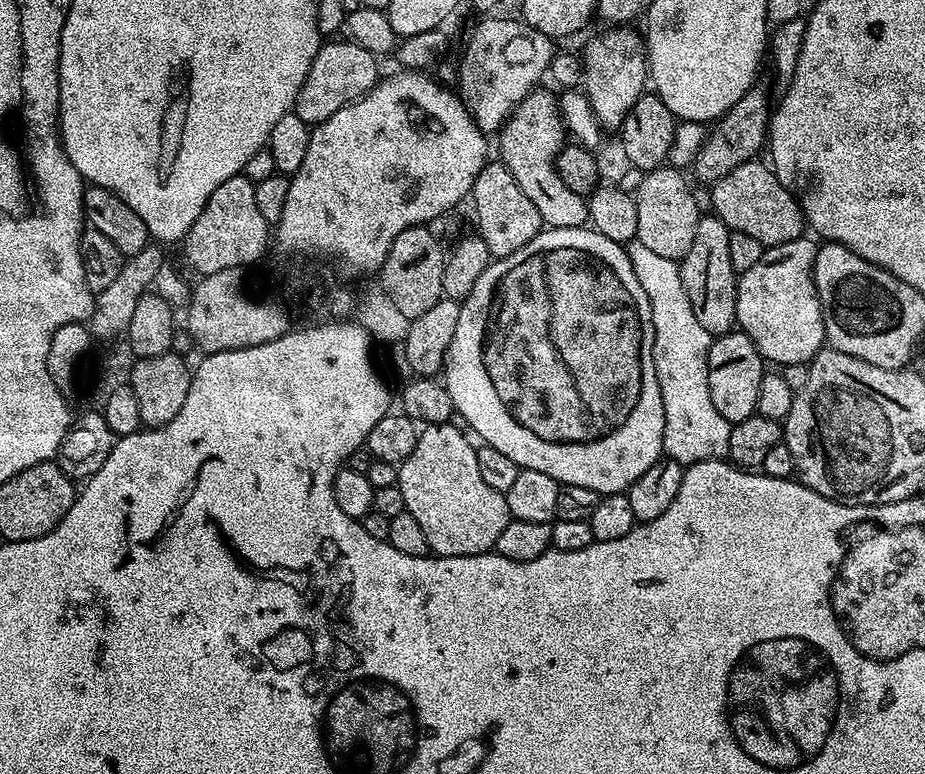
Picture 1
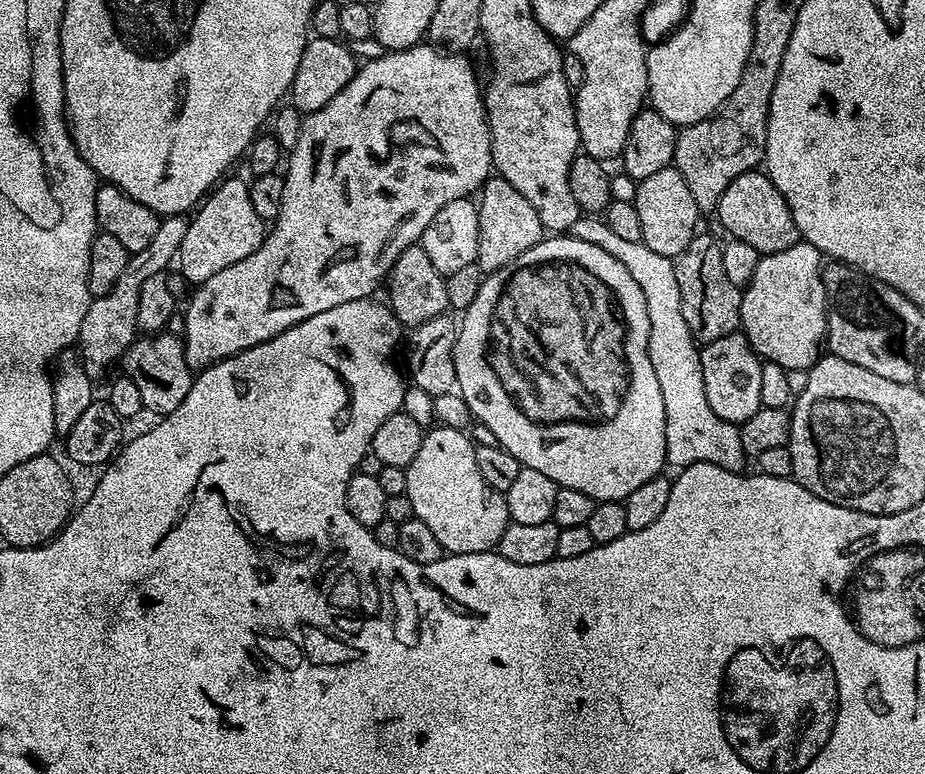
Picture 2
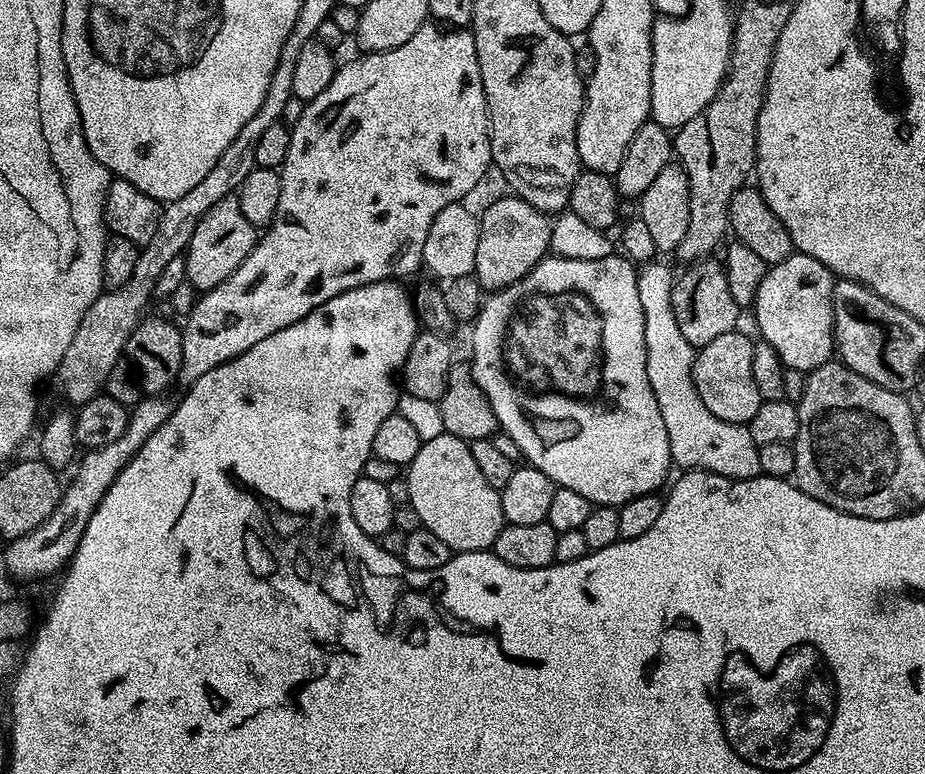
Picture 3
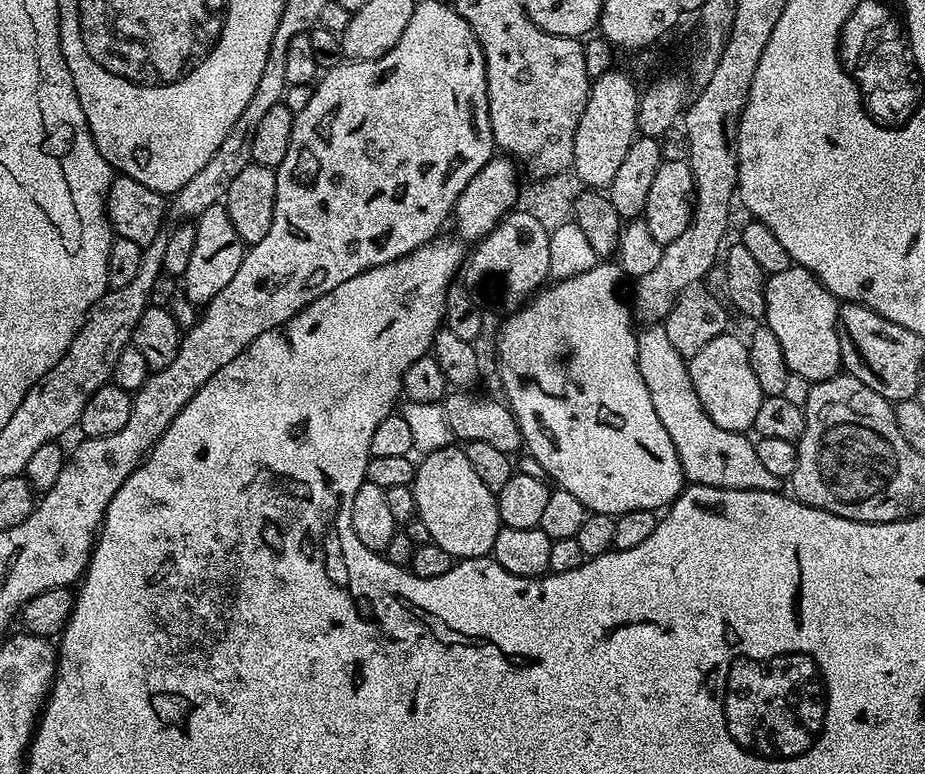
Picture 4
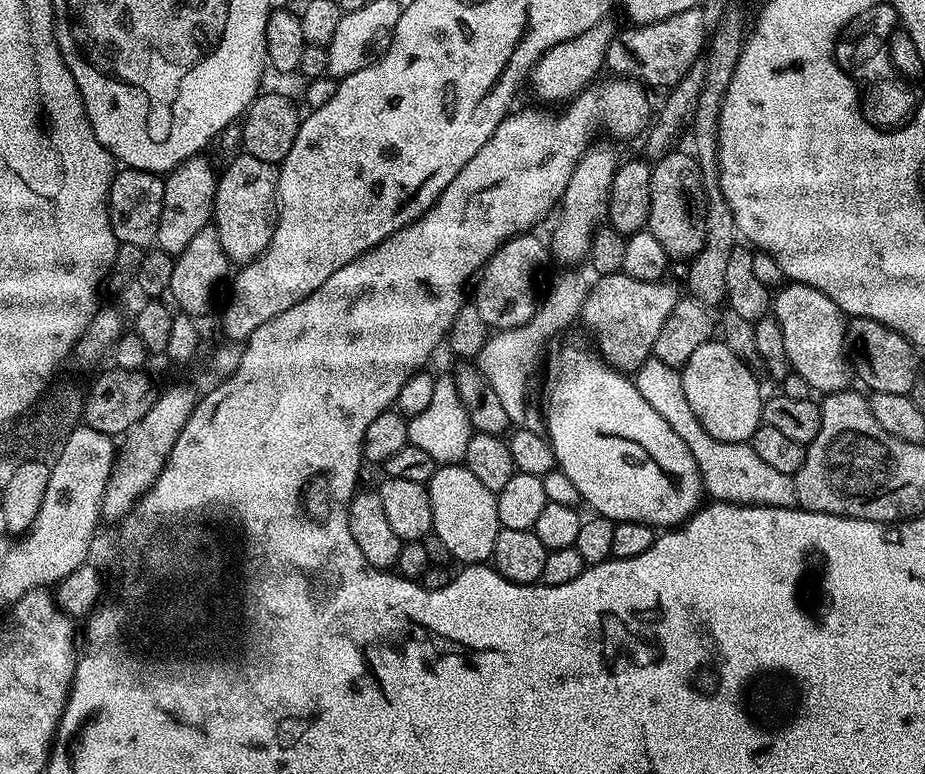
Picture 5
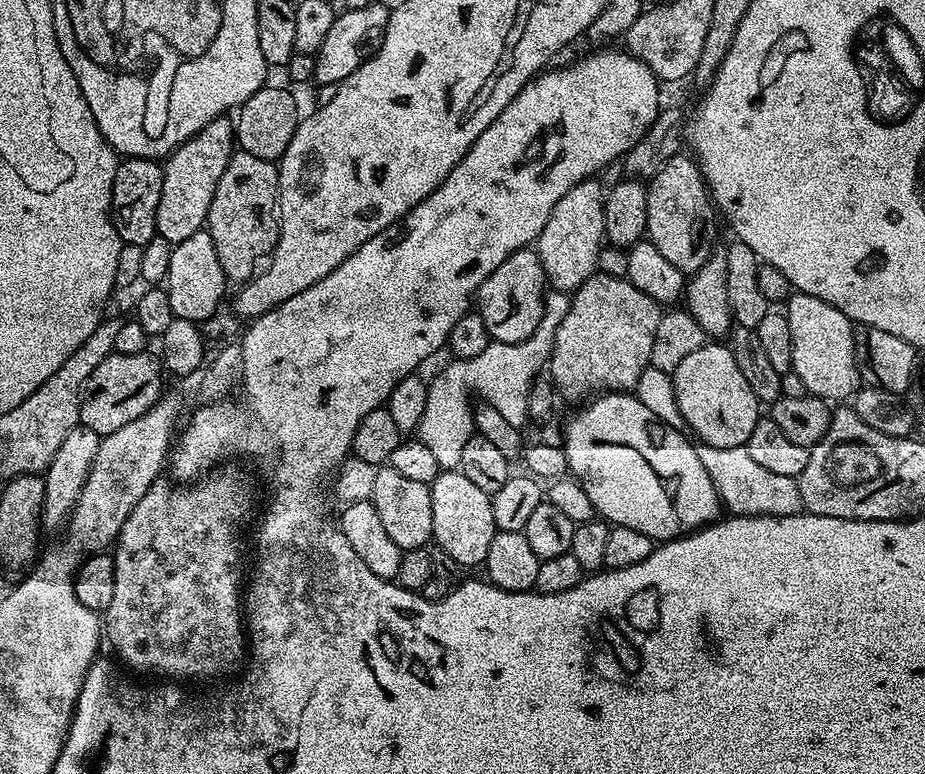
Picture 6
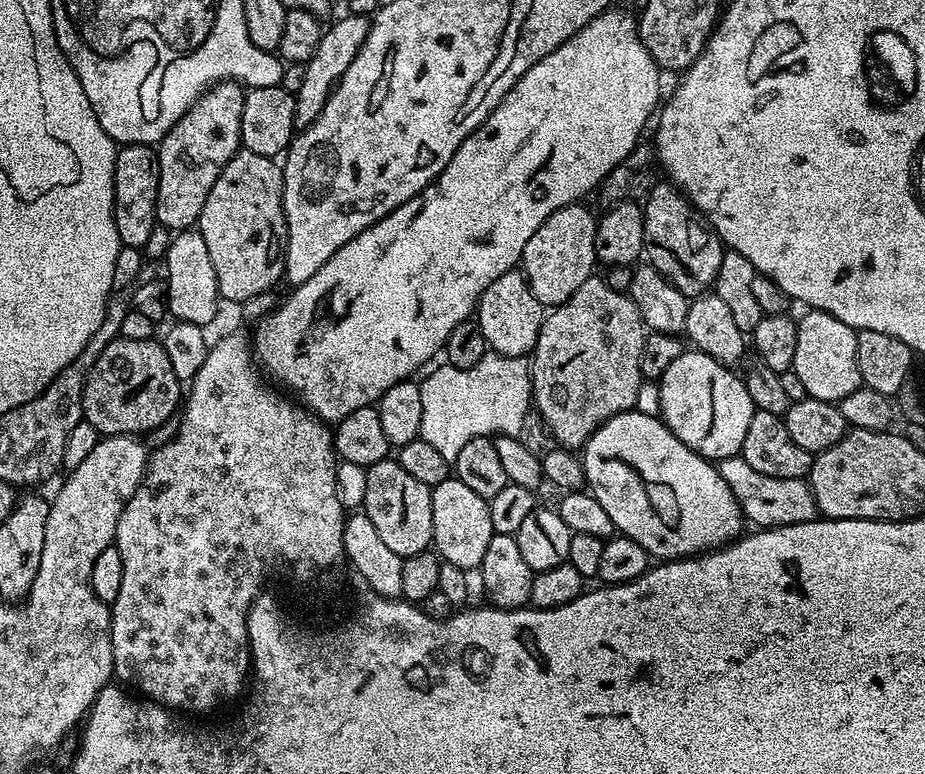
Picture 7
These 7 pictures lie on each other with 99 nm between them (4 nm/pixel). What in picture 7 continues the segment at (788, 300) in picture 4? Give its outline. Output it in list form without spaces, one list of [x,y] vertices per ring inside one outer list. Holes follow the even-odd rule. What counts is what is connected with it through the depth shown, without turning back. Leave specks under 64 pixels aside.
[[[808,310],[805,313],[796,325],[798,347],[794,349],[792,371],[802,378],[802,386],[806,386],[811,399],[839,402],[846,398],[846,394],[854,394],[854,390],[862,387],[858,370],[857,329],[846,326],[846,322],[838,322],[838,318],[825,312]]]

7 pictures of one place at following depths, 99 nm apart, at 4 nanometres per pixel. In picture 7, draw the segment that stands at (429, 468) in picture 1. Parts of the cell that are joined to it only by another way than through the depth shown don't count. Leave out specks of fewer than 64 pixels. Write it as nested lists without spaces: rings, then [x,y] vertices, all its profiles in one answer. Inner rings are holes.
[[[449,478],[432,488],[432,513],[432,544],[441,561],[469,570],[479,569],[482,554],[486,554],[486,546],[490,546],[490,538],[494,535],[488,501],[483,496],[474,494],[466,482]]]

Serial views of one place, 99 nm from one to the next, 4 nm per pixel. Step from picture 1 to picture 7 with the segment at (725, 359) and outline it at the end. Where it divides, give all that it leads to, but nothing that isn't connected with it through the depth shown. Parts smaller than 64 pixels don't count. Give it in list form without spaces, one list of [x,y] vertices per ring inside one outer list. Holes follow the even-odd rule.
[[[697,350],[681,351],[670,366],[660,375],[660,410],[659,415],[664,425],[680,439],[686,447],[694,450],[705,460],[719,462],[740,455],[742,442],[746,442],[746,429],[750,426],[750,418],[754,418],[757,408],[751,401],[750,393],[743,379],[734,374],[731,367],[716,361],[710,354]]]

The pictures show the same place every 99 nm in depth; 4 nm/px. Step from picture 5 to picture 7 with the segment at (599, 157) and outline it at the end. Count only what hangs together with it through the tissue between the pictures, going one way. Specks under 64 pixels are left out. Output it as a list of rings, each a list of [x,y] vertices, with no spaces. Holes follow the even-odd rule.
[[[583,203],[567,204],[565,208],[554,210],[534,235],[526,242],[526,250],[522,261],[522,271],[528,280],[530,290],[534,290],[534,298],[545,306],[564,304],[594,274],[592,267],[597,267],[596,259],[596,222]]]

